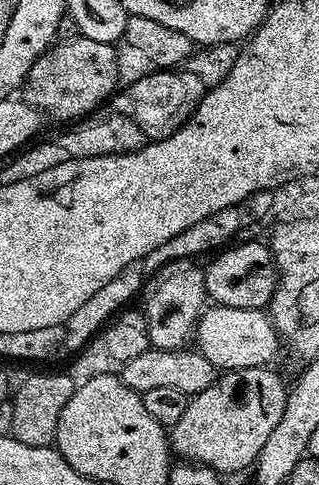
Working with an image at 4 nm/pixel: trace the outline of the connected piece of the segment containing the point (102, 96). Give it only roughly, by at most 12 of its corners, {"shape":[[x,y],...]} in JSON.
{"shape":[[53,42],[21,98],[83,118],[117,90],[111,43]]}

